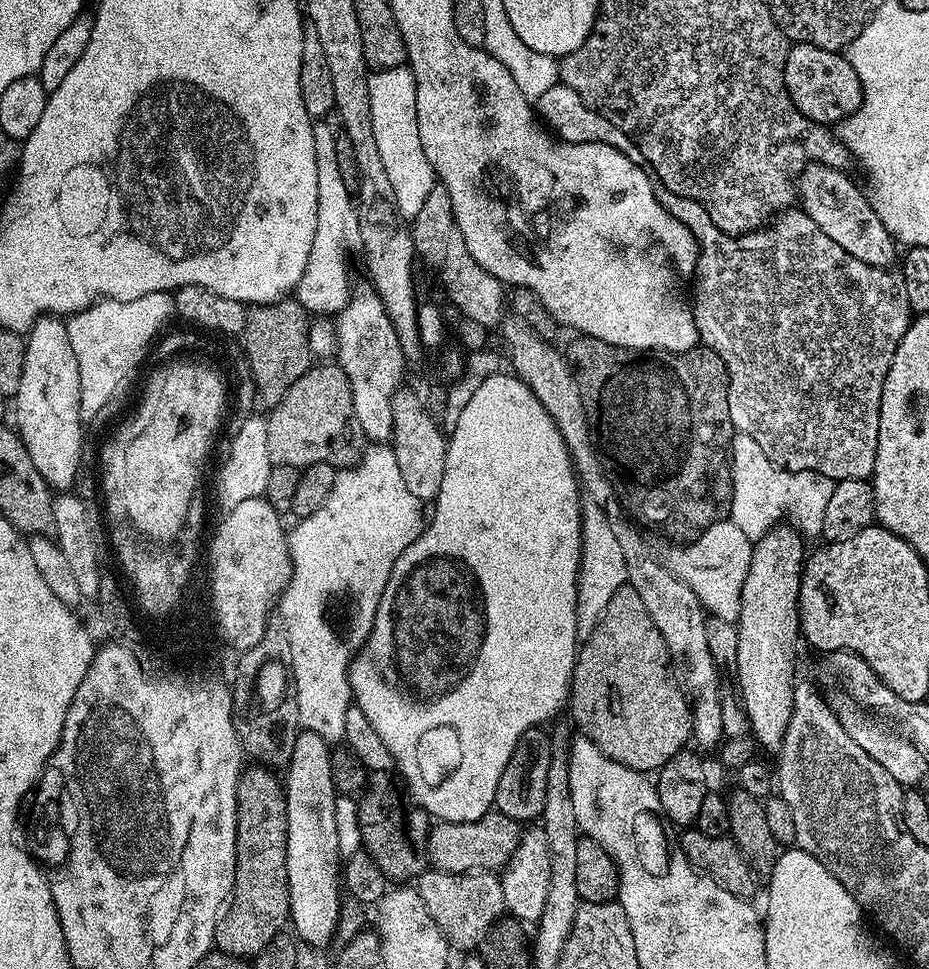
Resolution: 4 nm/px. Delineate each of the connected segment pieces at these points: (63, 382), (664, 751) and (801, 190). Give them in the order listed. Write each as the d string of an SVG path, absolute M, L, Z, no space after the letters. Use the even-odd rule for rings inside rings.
M40 316L32 323L24 341L22 382L14 397L15 431L34 462L34 470L53 490L68 488L80 472L80 451L84 448L84 428L80 414L78 358L70 346L67 323L59 316Z
M623 584L610 598L591 636L578 648L576 665L572 671L570 708L572 704L572 716L580 727L579 731L592 740L594 746L606 754L606 758L622 766L630 766L630 770L652 774L663 768L666 762L685 751L687 744L684 743L687 740L693 739L692 705L677 673L676 676L672 673L672 668L673 658L662 634L658 634L658 626L654 626L645 603L634 586Z
M811 163L798 177L798 204L807 216L846 254L858 258L858 262L866 262L875 268L888 268L897 263L897 241L882 226L882 218L874 210L871 199L866 195L865 189L844 177L845 173L837 168L825 164Z

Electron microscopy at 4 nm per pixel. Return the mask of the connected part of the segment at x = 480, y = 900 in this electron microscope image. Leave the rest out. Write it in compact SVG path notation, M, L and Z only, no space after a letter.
M425 870L415 881L414 887L422 902L426 902L426 910L430 910L430 918L438 922L442 934L453 949L475 949L488 927L506 912L500 876L491 871L470 871L456 875Z

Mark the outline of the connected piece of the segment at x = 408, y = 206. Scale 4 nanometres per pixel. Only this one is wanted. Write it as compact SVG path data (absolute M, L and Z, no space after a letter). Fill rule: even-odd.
M407 66L376 70L368 77L370 86L370 126L374 130L374 143L382 158L382 167L390 178L398 210L405 221L412 221L418 214L426 194L436 183L436 173L422 150L422 138L418 138L416 117L416 83L412 69Z

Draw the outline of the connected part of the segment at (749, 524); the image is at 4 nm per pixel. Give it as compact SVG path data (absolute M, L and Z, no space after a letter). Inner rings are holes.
M743 434L732 437L732 510L730 519L746 534L750 541L763 538L771 528L777 527L787 516L792 516L791 527L801 536L819 537L822 533L822 518L826 518L826 506L834 495L837 481L817 472L787 472L772 464L754 442Z

